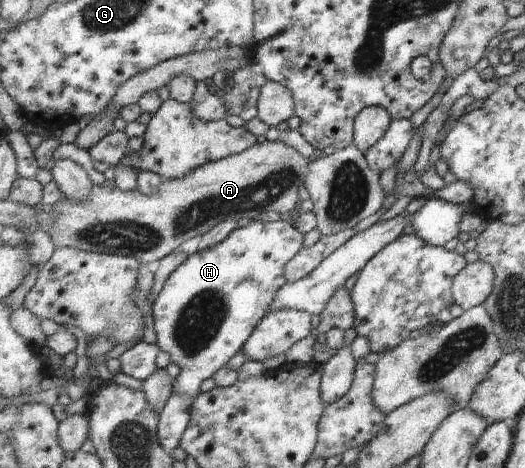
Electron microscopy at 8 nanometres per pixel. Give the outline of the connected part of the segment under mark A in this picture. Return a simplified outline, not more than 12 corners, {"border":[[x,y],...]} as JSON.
{"border":[[265,141],[152,194],[51,207],[53,250],[154,266],[227,219],[295,214],[309,159]]}

